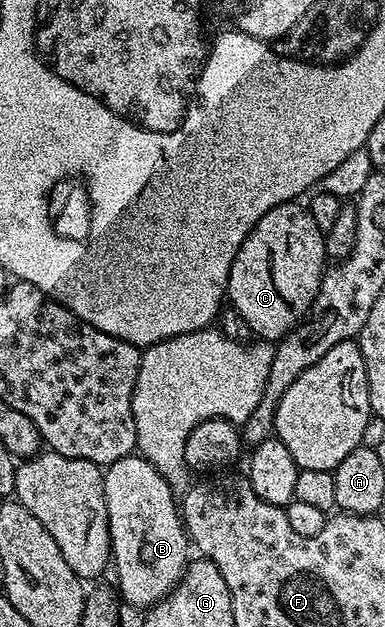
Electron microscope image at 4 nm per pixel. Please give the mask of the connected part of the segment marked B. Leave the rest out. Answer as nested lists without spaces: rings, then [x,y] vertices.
[[[132,454],[121,458],[117,462],[113,462],[103,473],[103,481],[105,482],[105,502],[107,503],[107,509],[109,510],[109,530],[111,531],[111,554],[113,557],[113,572],[119,575],[119,586],[117,585],[117,592],[124,601],[128,600],[135,608],[141,608],[141,610],[147,610],[152,605],[166,599],[168,595],[179,584],[179,580],[182,578],[184,572],[187,569],[189,563],[189,556],[187,556],[187,548],[189,552],[189,537],[187,535],[186,528],[183,527],[183,518],[180,509],[177,507],[176,493],[172,492],[171,487],[165,482],[165,478],[161,478],[161,474],[149,461],[143,459],[138,454]]]

